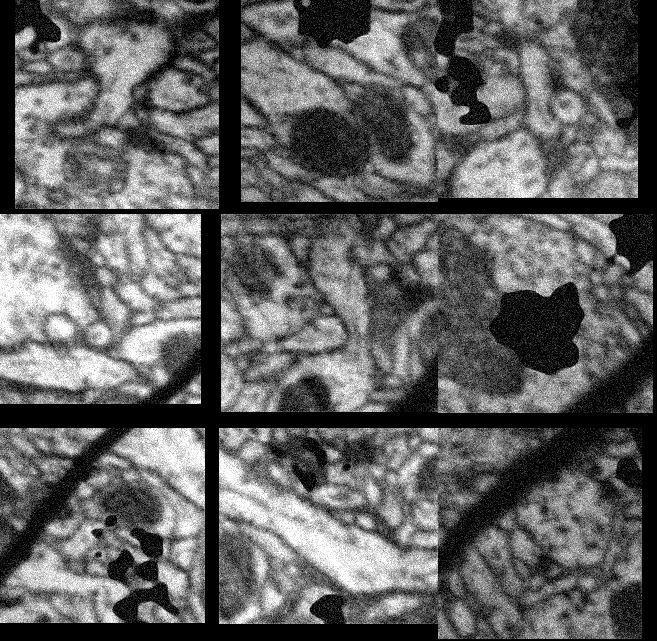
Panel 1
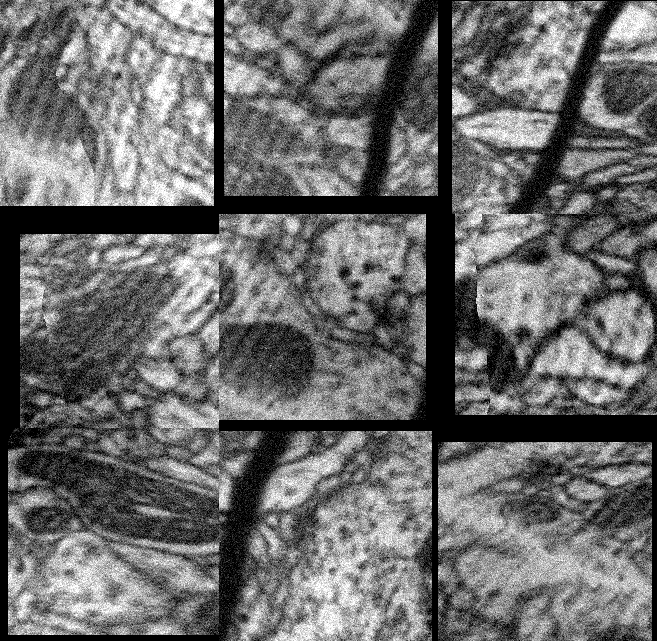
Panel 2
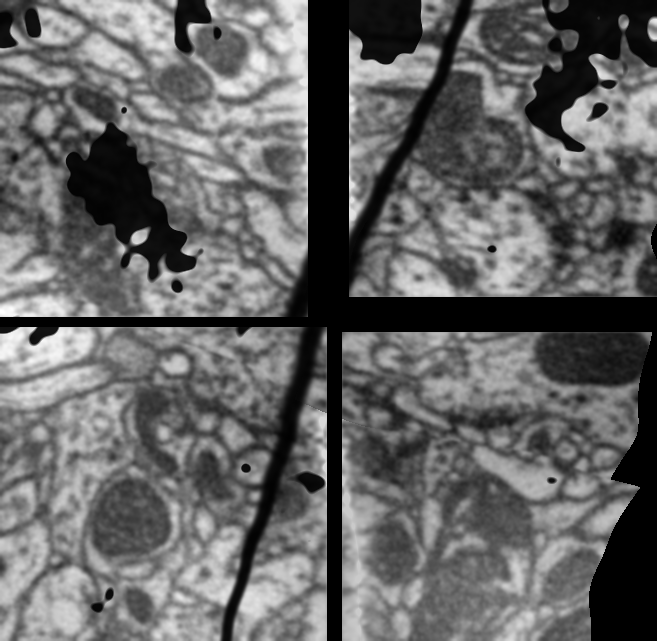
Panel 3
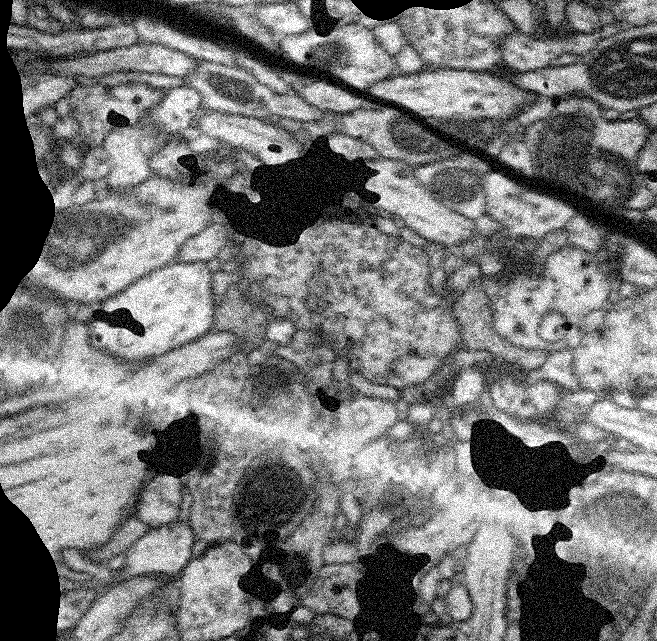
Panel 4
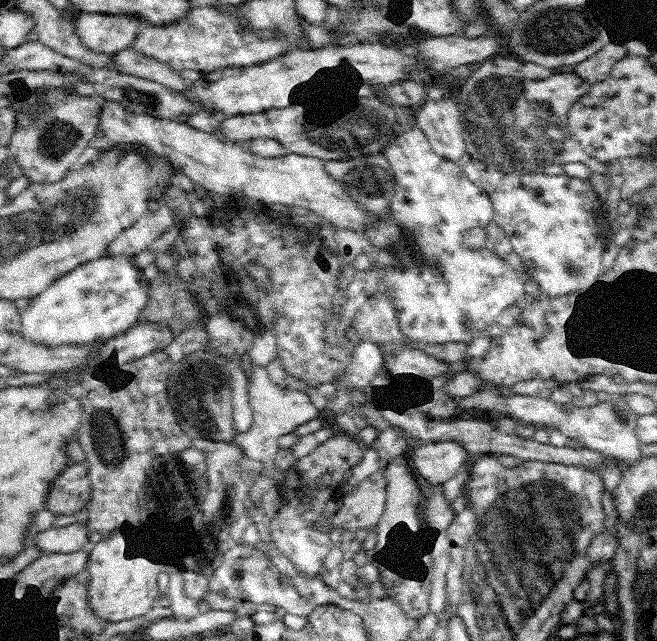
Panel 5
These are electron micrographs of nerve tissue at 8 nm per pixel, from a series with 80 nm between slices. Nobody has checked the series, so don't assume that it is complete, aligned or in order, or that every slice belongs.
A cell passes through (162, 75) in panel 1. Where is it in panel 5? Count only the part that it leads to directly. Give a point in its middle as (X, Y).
(108, 33)

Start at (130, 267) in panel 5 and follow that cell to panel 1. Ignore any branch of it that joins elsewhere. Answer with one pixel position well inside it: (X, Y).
(507, 176)

